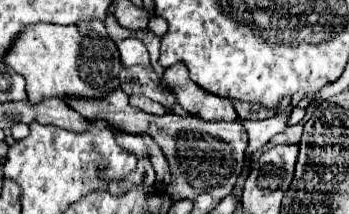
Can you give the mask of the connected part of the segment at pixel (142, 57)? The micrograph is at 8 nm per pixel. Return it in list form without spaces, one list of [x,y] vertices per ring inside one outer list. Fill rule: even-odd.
[[[136,37],[118,41],[118,51],[120,51],[120,59],[124,65],[150,65],[148,51],[146,51],[144,43]]]

